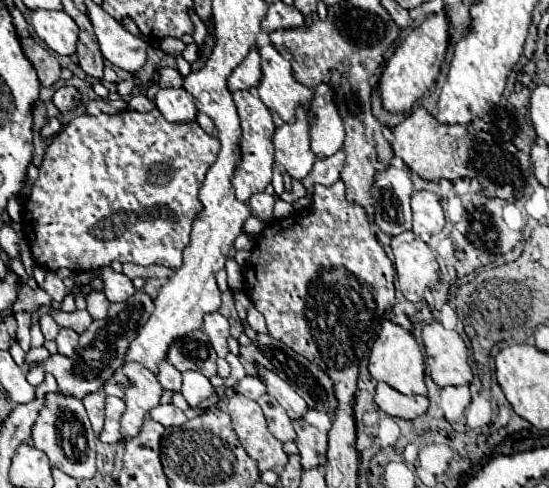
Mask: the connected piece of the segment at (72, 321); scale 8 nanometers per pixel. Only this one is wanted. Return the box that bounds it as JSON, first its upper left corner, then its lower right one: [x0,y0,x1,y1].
[49,308,93,334]

